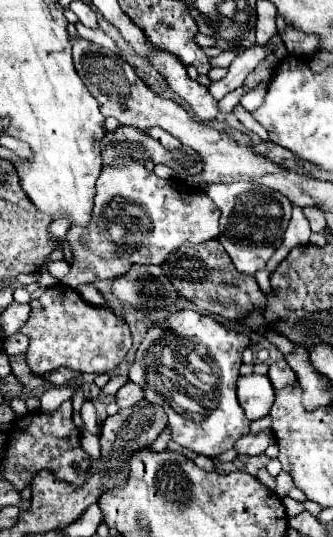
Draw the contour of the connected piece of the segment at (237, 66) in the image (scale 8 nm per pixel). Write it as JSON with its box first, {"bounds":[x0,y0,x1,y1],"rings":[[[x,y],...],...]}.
{"bounds":[208,44,272,100],"rings":[[[256,44],[256,46],[252,46],[252,48],[246,48],[240,56],[236,56],[236,60],[234,60],[234,62],[230,64],[230,68],[228,68],[228,74],[226,74],[222,80],[212,82],[212,84],[208,86],[212,98],[214,98],[214,100],[222,100],[228,92],[232,92],[232,90],[236,90],[238,86],[242,86],[242,82],[246,80],[246,76],[256,68],[256,64],[258,64],[260,60],[266,58],[268,52],[272,52],[272,46],[270,46],[270,44],[266,44],[266,46]]]}

